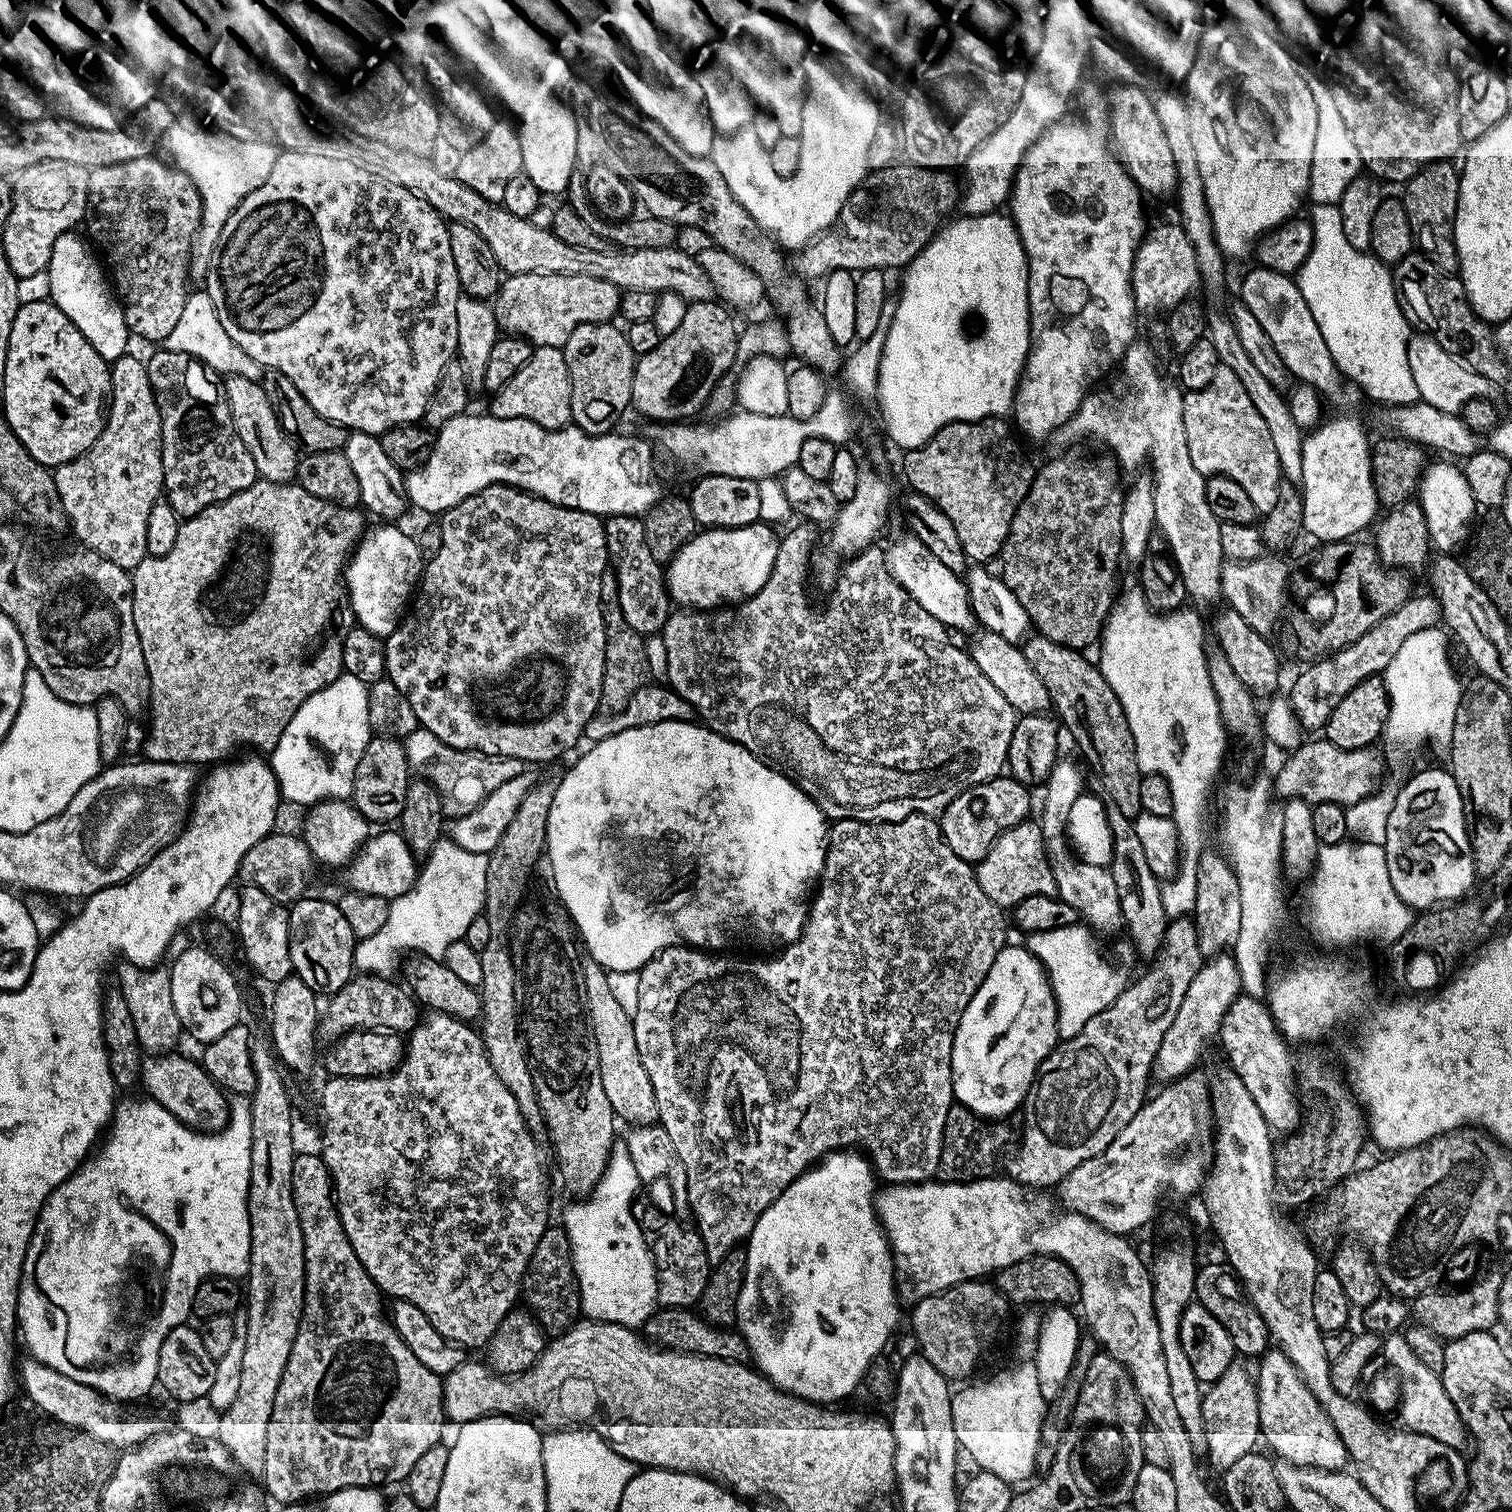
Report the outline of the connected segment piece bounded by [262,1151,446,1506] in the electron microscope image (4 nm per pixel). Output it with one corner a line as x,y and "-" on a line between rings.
301,1151
294,1158
294,1178
292,1179
294,1190
294,1206
298,1206
298,1218
302,1222
302,1238
304,1239
304,1313
300,1316
298,1334
294,1338
294,1346
290,1350
290,1358
286,1362
286,1370
282,1374
282,1382
278,1382
278,1394
274,1398
274,1410
270,1414
270,1426
266,1430
266,1462
264,1463
264,1475
262,1488
277,1500
280,1506
286,1504
298,1504
309,1498
323,1498
330,1492
337,1492
343,1488
375,1488
380,1484
396,1484
407,1481
414,1462
426,1454
434,1445
441,1443
446,1425
444,1414
444,1382
435,1372
431,1372
418,1358
414,1358
414,1350
406,1346
406,1342
396,1332
391,1319
386,1315
386,1304
382,1299
382,1293
376,1283
366,1274
362,1262
358,1262
358,1254
354,1254
354,1246
344,1233
344,1227
340,1221
340,1211
336,1209
332,1176
328,1172
323,1159
312,1152

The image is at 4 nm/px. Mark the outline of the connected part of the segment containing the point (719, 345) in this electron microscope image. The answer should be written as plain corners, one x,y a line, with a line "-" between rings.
715,299
689,303
678,330
663,337
650,354
637,359
631,407
656,420
652,422
684,422
695,417
692,415
707,405
714,386
723,376
729,375
731,368
728,367
736,364
738,327
731,314

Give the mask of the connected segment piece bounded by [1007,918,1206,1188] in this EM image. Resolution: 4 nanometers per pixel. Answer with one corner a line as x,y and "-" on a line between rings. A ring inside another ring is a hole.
1174,918
1168,923
1168,929
1164,932
1164,945
1154,958
1153,966
1149,972
1144,972
1136,981
1129,983
1123,992
1118,994
1118,998
1110,1006
1106,1006
1106,1010
1102,1010
1098,1014
1094,1014
1094,1018
1090,1018
1090,1022
1086,1022
1086,1026
1082,1026
1082,1030
1074,1038
1057,1043
1052,1053
1041,1062
1040,1068
1036,1071
1036,1079
1033,1080
1028,1093
1024,1095
1024,1103
1022,1112
1028,1117
1024,1120
1024,1133
1020,1136
1020,1149
1016,1152
1016,1157
1008,1164
1007,1175
1017,1182
1029,1182
1028,1180
1036,1180
1036,1184
1040,1188
1048,1188
1059,1185
1064,1180
1070,1170
1074,1170
1078,1166
1082,1166
1082,1162
1086,1162
1090,1158
1094,1158
1098,1154
1102,1154
1106,1150
1106,1146
1110,1146
1110,1142
1114,1142
1114,1138
1118,1138
1118,1134
1129,1124
1138,1114
1138,1110
1144,1107
1146,1103
1146,1095
1144,1091
1150,1085
1150,1077
1152,1074
1152,1065
1156,1062
1158,1054
1158,1046
1162,1046
1162,1038
1166,1038
1166,1030
1170,1030
1170,1026
1174,1023
1174,1017
1178,1014
1178,1006
1182,1006
1182,998
1186,994
1186,990
1190,990
1190,982
1194,982
1194,974
1198,974
1206,963
1206,958
1200,949
1200,939
1197,936
1195,923
1188,918

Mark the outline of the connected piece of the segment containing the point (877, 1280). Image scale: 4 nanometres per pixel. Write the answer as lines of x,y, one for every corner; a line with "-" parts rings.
841,1150
839,1152
829,1152
823,1160
819,1161
815,1166
809,1167
807,1170
801,1171
793,1180
790,1186
786,1186
786,1190
781,1196
777,1196
767,1210
758,1218
758,1222
754,1226
754,1230
749,1234
746,1241
746,1247
748,1249
748,1261
746,1262
746,1278
742,1282
742,1294
738,1298
738,1310
736,1311
736,1318
738,1321
738,1331
744,1340
748,1343
749,1353
754,1357
755,1367
758,1369
761,1376
766,1377
772,1385
776,1388
780,1388
784,1392
790,1393
791,1396
797,1396
800,1400
806,1400
809,1402
815,1402
817,1404
823,1404
825,1406
831,1405
832,1400
840,1400
843,1396
848,1396
857,1387
861,1387
866,1370
870,1366
872,1360
877,1359
881,1355
880,1348
887,1349
889,1347
888,1339
892,1336
892,1331
900,1324
900,1307
902,1307
901,1301
898,1299
898,1293
896,1291
896,1266
892,1262
892,1245
888,1243
888,1237
884,1235
884,1230
880,1226
880,1217
876,1215
876,1193
878,1191
878,1177
867,1157
867,1155
861,1154
856,1150

